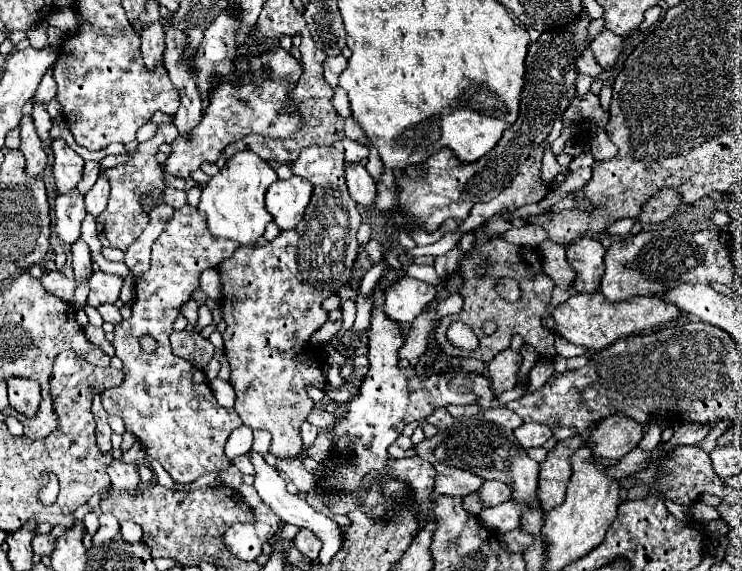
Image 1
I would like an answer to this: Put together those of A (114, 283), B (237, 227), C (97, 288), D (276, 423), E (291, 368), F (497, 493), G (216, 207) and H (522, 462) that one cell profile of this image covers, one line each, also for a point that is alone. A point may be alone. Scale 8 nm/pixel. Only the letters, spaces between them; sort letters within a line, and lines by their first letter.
A C
B G
D E
F
H

